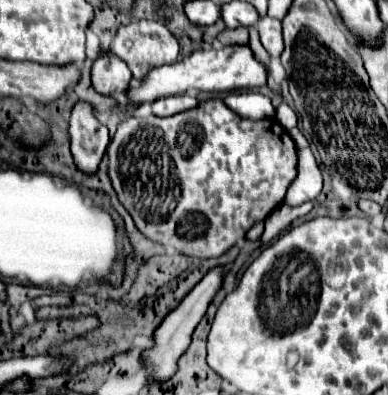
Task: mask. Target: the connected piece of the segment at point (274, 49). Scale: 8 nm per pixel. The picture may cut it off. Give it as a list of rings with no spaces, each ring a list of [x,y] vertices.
[[[263,17],[261,23],[257,23],[259,29],[259,39],[263,43],[263,47],[267,49],[267,53],[271,57],[279,57],[283,51],[283,35],[281,35],[281,21]]]

